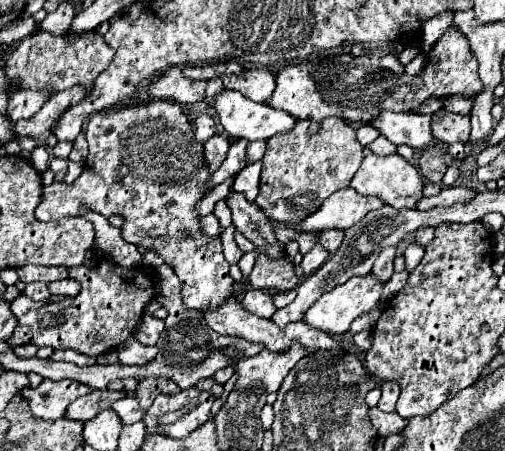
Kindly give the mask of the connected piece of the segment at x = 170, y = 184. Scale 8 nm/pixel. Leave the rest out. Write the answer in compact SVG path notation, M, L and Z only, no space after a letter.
M150 101L136 107L112 109L106 113L102 111L90 117L86 141L88 157L84 161L82 175L72 185L52 183L44 187L42 203L36 209L38 221L82 217L82 205L104 217L120 215L124 219L120 227L122 239L158 253L164 263L174 269L182 285L182 301L188 309L216 309L224 301L224 297L232 295L234 281L228 275L230 265L224 259L220 237L208 237L200 229L200 215L194 211L196 203L212 191L212 187L206 187L212 177L212 171L208 169L208 163L204 159L202 143L196 141L194 123L190 121L190 117L174 101Z

